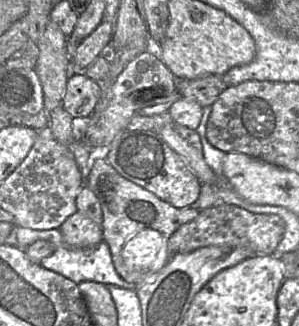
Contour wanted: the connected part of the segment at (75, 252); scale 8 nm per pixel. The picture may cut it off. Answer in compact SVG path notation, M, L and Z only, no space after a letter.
M18 227L16 228L16 238L16 246L22 250L25 250L37 240L47 240L51 242L55 247L54 253L51 256L41 260L39 265L47 270L63 275L76 284L83 281L95 281L105 285L115 285L117 287L134 290L137 286L126 282L118 275L111 259L110 249L104 241L89 249L69 248L62 240L62 235L59 228L52 230L34 230Z

